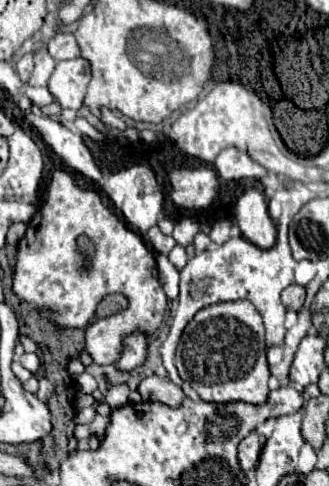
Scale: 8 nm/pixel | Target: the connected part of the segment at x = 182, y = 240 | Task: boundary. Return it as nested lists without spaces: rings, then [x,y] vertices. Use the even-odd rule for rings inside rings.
[[[184,218],[184,220],[176,222],[174,232],[172,232],[172,238],[176,240],[176,244],[180,244],[182,248],[186,248],[186,246],[192,244],[192,240],[194,240],[194,236],[196,236],[198,230],[200,230],[200,226],[198,226],[196,220]]]

